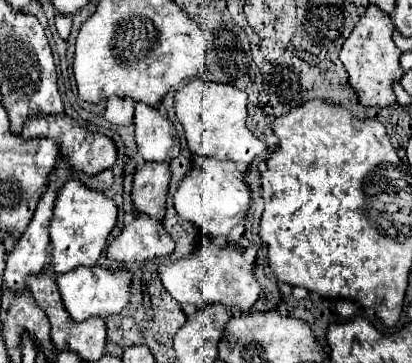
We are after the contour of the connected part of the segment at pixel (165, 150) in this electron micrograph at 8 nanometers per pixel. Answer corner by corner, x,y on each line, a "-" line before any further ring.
136,105
134,129
138,153
146,163
170,163
178,157
180,145
174,139
174,125
160,109

